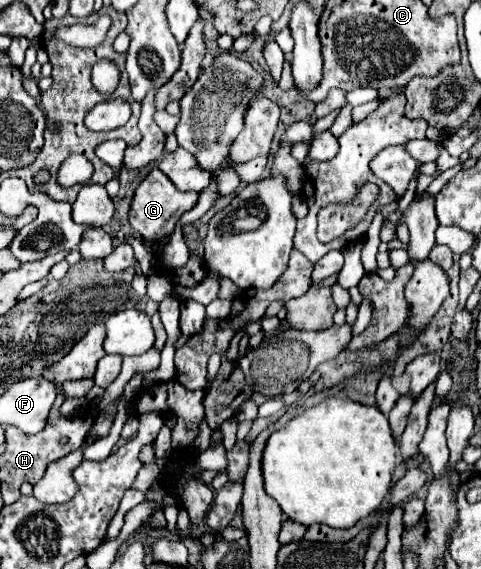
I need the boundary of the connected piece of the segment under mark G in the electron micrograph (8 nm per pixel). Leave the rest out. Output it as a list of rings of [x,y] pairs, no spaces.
[[[154,167],[142,179],[138,189],[134,191],[132,205],[130,205],[130,211],[128,211],[128,221],[142,235],[144,241],[162,241],[174,231],[182,213],[192,209],[196,205],[196,201],[198,201],[198,193],[194,193],[194,191],[184,193],[184,191],[176,189],[172,185],[172,181],[168,181],[168,177],[164,177],[164,173],[160,173],[160,169]]]

